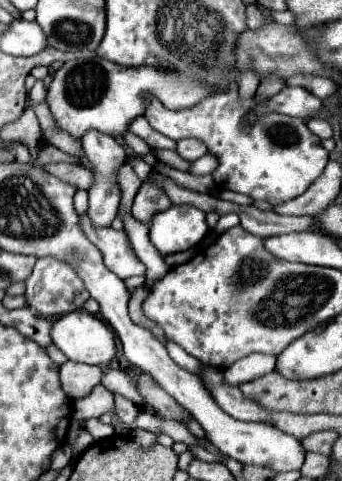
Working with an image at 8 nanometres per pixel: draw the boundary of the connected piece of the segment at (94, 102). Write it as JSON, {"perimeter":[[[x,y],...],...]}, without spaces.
{"perimeter":[[[88,59],[88,61],[68,61],[64,63],[56,73],[54,73],[54,81],[50,83],[50,91],[48,91],[48,107],[56,119],[56,125],[62,131],[68,131],[72,137],[80,139],[84,135],[84,131],[90,129],[98,129],[106,135],[124,135],[128,125],[138,117],[144,115],[144,99],[140,97],[142,91],[152,93],[154,97],[158,97],[168,109],[184,109],[184,107],[192,107],[196,105],[200,99],[204,99],[204,95],[208,95],[208,89],[202,81],[198,79],[184,79],[178,77],[176,73],[162,73],[154,67],[120,67],[112,61],[106,59]]]}

